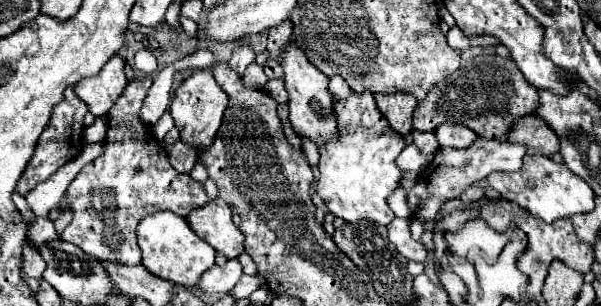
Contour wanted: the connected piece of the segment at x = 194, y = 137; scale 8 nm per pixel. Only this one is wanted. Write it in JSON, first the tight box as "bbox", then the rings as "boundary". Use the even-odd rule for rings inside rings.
{"bbox":[169,71,229,149],"boundary":[[[195,71],[191,77],[187,77],[177,87],[175,97],[171,99],[171,107],[169,107],[169,113],[175,121],[175,127],[181,133],[181,141],[193,149],[209,149],[215,139],[215,133],[221,125],[227,101],[229,99],[227,99],[225,91],[217,85],[211,71]]]}

